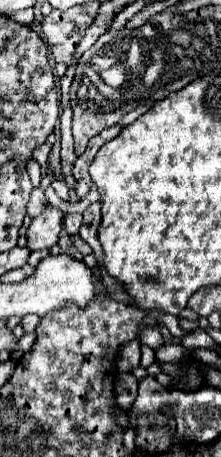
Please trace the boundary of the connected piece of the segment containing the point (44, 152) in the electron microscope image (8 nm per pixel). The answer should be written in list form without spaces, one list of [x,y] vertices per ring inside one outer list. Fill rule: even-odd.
[[[44,142],[42,146],[38,146],[36,150],[34,150],[34,154],[32,154],[32,158],[38,162],[41,166],[41,174],[42,177],[44,177],[47,174],[47,160],[48,160],[48,154],[50,154],[50,150],[52,150],[52,146],[48,144],[48,142]]]

